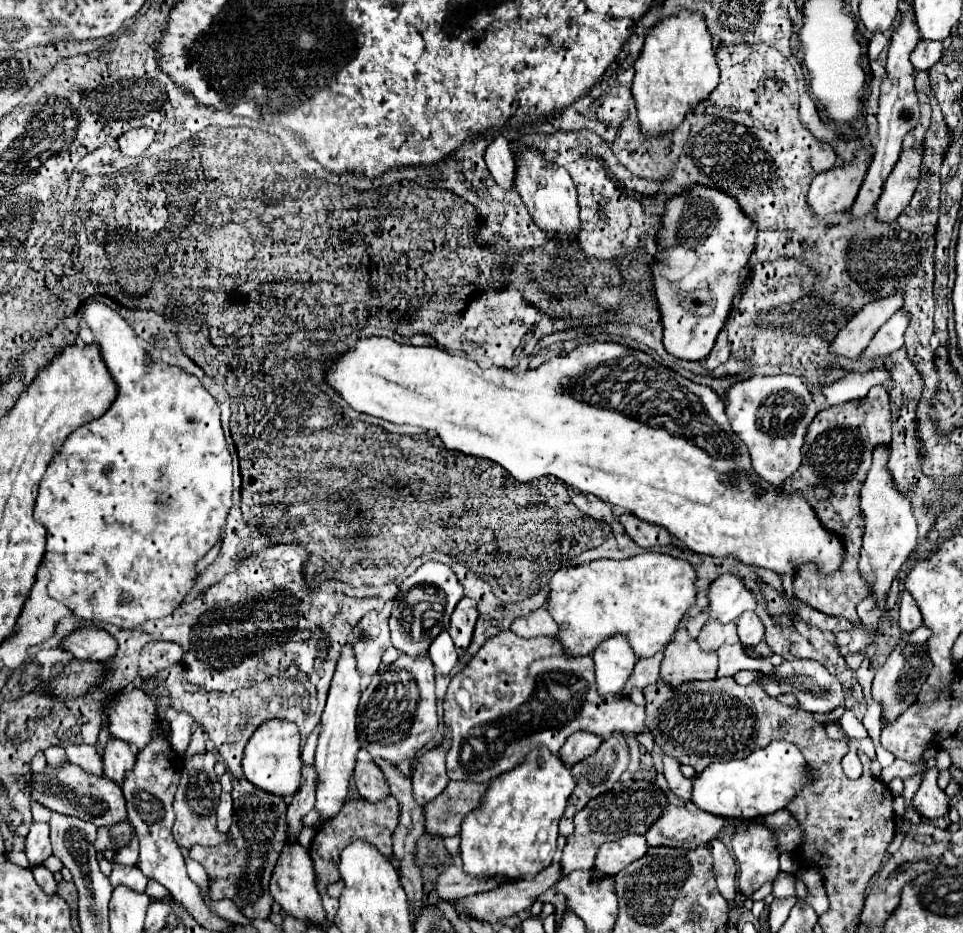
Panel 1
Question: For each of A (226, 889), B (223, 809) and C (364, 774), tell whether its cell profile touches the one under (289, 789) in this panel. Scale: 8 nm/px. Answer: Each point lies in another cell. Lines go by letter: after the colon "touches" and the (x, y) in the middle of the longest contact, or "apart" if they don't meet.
A: touches (264, 789)
B: apart
C: apart

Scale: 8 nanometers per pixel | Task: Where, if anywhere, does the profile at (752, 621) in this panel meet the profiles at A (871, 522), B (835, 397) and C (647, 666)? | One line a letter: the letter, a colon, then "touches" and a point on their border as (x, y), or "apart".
A: apart
B: apart
C: apart

